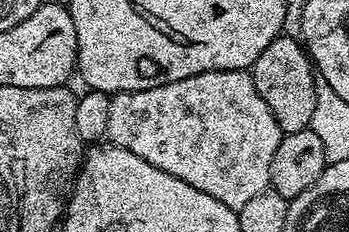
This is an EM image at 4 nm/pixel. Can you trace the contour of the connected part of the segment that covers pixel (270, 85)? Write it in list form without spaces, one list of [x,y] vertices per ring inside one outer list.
[[[279,36],[258,55],[252,64],[254,87],[262,99],[266,99],[266,107],[270,107],[270,115],[278,123],[281,134],[293,133],[309,128],[314,119],[314,103],[316,102],[316,82],[318,74],[313,66],[308,50],[295,37]]]

